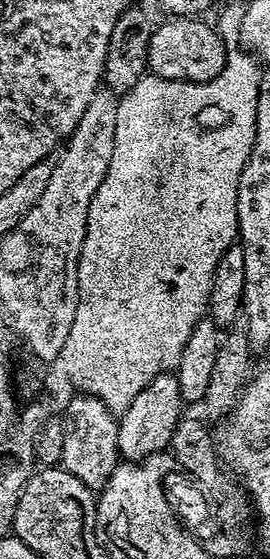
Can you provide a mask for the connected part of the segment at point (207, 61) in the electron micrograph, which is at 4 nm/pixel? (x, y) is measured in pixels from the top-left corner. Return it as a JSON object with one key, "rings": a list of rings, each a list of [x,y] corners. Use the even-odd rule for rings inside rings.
{"rings":[[[169,17],[166,23],[154,26],[151,45],[149,46],[149,71],[158,79],[184,79],[187,83],[206,83],[217,79],[219,73],[225,71],[227,48],[223,40],[217,36],[217,31],[207,24],[201,23],[197,17]]]}

